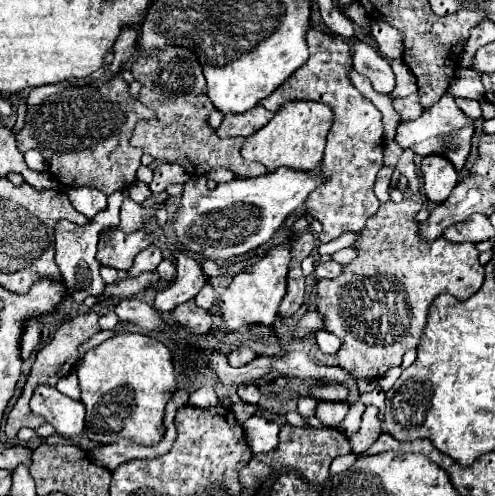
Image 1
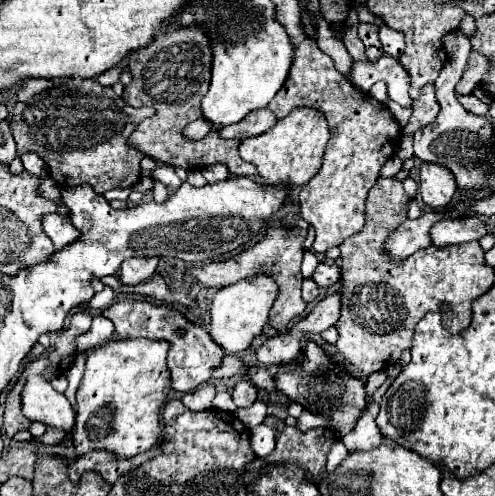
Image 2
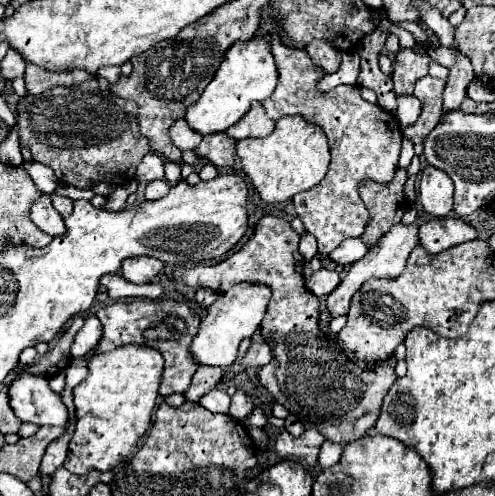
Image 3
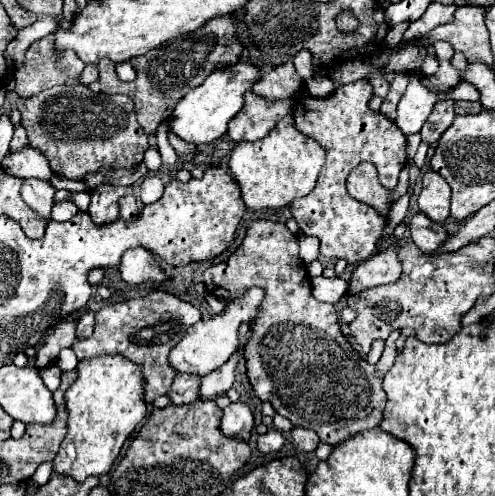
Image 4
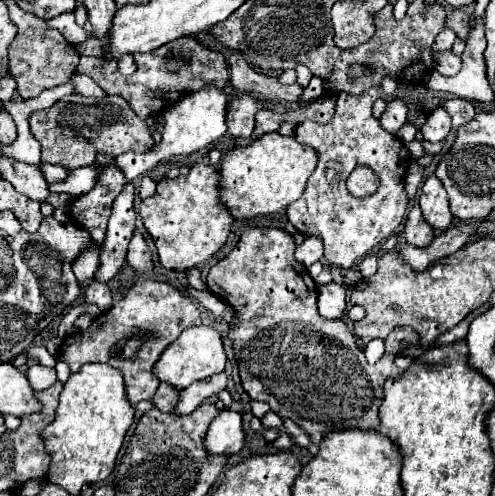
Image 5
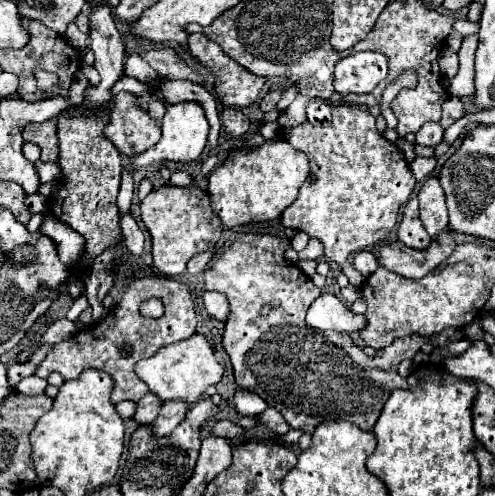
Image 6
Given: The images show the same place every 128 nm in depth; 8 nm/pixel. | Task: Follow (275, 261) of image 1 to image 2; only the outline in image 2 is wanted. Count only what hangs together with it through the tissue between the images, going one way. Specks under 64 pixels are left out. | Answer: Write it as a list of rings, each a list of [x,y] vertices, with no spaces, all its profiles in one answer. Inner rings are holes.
[[[252,276],[240,280],[232,286],[226,286],[216,292],[210,304],[210,328],[208,334],[226,354],[238,354],[246,350],[252,340],[262,332],[262,326],[268,322],[268,312],[278,296],[276,282],[268,276]]]

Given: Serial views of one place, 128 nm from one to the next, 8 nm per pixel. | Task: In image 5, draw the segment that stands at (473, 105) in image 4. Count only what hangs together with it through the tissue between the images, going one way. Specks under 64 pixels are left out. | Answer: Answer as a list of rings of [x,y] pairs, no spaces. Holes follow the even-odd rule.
[[[450,98],[444,104],[444,108],[450,114],[454,128],[460,128],[462,124],[470,122],[476,116],[476,108],[472,106],[472,102],[466,102],[466,100],[460,100],[460,98]]]

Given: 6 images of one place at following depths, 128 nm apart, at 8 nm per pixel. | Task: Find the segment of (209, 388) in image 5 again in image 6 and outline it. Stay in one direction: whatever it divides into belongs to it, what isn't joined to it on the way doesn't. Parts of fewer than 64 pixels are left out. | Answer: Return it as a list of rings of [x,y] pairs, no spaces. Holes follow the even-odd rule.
[[[168,402],[162,404],[156,420],[150,424],[150,430],[154,436],[168,436],[186,416],[188,412],[188,404],[180,404],[180,402]]]

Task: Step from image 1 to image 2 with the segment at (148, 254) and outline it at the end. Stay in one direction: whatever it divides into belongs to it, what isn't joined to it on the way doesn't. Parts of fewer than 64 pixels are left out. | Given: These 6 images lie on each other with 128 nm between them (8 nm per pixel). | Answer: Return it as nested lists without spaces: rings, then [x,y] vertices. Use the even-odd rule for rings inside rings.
[[[128,258],[122,262],[120,280],[122,284],[140,284],[150,280],[158,268],[158,258]],[[106,286],[102,292],[94,294],[94,300],[90,300],[90,306],[92,308],[98,308],[98,310],[104,310],[112,304],[112,290]]]

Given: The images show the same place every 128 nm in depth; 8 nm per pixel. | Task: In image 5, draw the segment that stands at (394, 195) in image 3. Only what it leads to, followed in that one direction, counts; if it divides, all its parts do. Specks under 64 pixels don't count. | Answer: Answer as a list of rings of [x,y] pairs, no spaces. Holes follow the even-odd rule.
[[[356,168],[352,176],[348,178],[348,190],[354,196],[370,196],[378,188],[378,180],[374,172],[368,172],[368,168]]]

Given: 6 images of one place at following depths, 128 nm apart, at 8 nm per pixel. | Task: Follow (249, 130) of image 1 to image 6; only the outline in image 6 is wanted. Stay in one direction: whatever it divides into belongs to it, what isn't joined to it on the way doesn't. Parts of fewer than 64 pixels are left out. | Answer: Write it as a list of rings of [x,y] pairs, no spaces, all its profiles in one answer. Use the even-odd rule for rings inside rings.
[[[224,108],[222,124],[224,124],[226,134],[230,134],[232,138],[240,138],[250,130],[250,120],[244,116],[240,108]]]

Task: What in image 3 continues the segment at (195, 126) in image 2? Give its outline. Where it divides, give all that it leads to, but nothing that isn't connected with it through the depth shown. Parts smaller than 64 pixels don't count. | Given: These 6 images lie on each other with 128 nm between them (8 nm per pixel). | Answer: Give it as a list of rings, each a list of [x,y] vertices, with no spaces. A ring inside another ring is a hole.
[[[176,120],[170,130],[168,136],[172,140],[174,146],[178,146],[182,150],[182,160],[188,164],[196,164],[198,156],[196,156],[196,146],[200,144],[202,136],[196,136],[196,132],[192,132],[188,128],[188,124],[184,124],[184,120]]]

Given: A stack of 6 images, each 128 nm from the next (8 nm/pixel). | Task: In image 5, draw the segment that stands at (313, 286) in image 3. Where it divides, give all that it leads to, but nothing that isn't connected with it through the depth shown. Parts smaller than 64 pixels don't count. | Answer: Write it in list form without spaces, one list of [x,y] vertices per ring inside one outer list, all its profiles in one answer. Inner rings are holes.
[[[330,282],[318,286],[318,314],[326,320],[340,320],[346,312],[346,286]]]

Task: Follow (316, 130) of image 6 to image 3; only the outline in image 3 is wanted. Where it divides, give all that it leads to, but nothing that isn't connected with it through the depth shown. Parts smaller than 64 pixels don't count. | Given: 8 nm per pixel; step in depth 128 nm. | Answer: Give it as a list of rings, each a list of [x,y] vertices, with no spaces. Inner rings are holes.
[[[278,32],[272,34],[272,54],[278,70],[278,84],[272,96],[262,102],[266,114],[272,120],[278,120],[286,114],[298,114],[308,124],[320,126],[328,138],[332,160],[324,180],[316,188],[300,192],[292,198],[296,214],[302,220],[306,232],[318,240],[318,252],[328,256],[346,238],[360,238],[364,234],[370,214],[358,196],[358,182],[362,178],[370,178],[374,182],[388,184],[396,174],[404,136],[400,132],[400,124],[396,124],[396,118],[376,104],[368,104],[360,96],[358,88],[340,86],[334,92],[320,94],[316,90],[316,82],[324,76],[324,72],[314,68],[306,50],[284,46]]]

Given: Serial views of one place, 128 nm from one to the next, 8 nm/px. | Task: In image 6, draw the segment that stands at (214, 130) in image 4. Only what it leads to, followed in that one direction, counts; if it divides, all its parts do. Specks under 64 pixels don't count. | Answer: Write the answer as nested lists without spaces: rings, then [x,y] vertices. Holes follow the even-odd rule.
[[[180,102],[180,104],[166,106],[166,114],[162,118],[162,138],[160,138],[160,142],[154,148],[150,148],[148,152],[130,158],[130,166],[134,170],[138,170],[138,168],[144,168],[152,162],[166,162],[166,160],[192,162],[200,156],[200,152],[206,146],[208,128],[210,126],[208,126],[208,120],[204,116],[204,110],[196,102]]]

